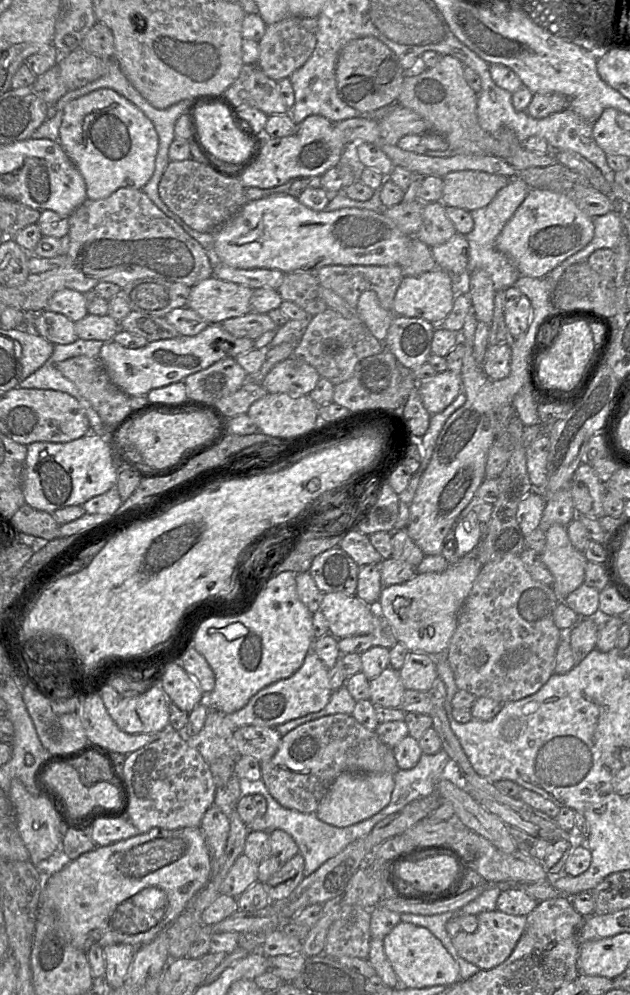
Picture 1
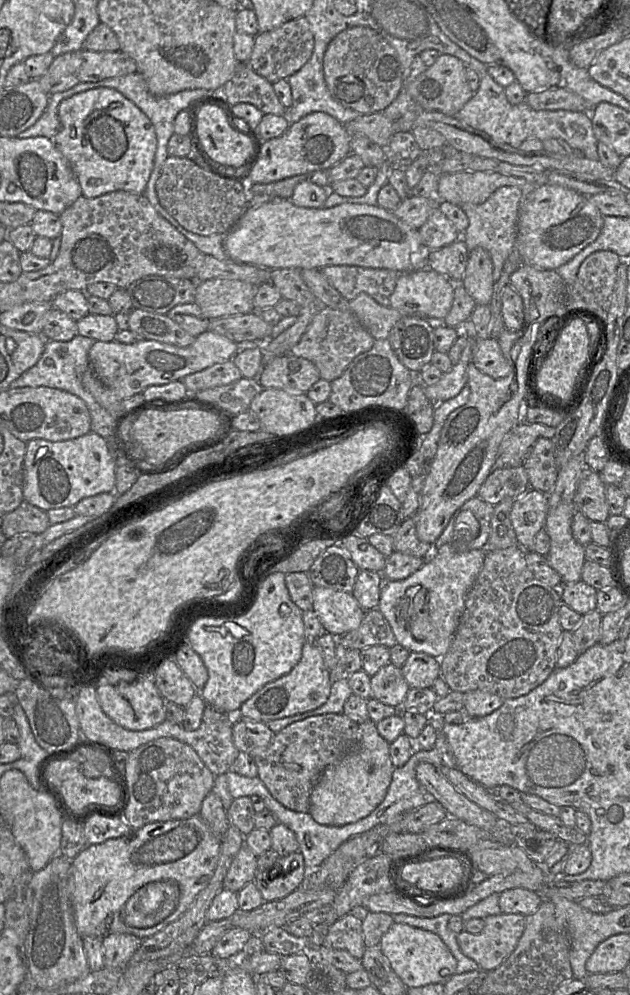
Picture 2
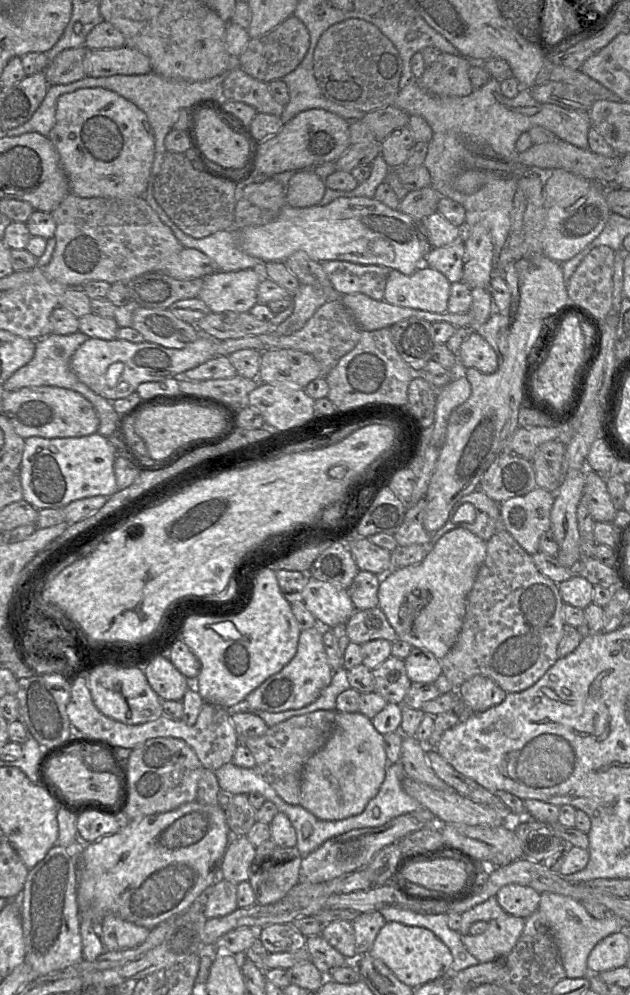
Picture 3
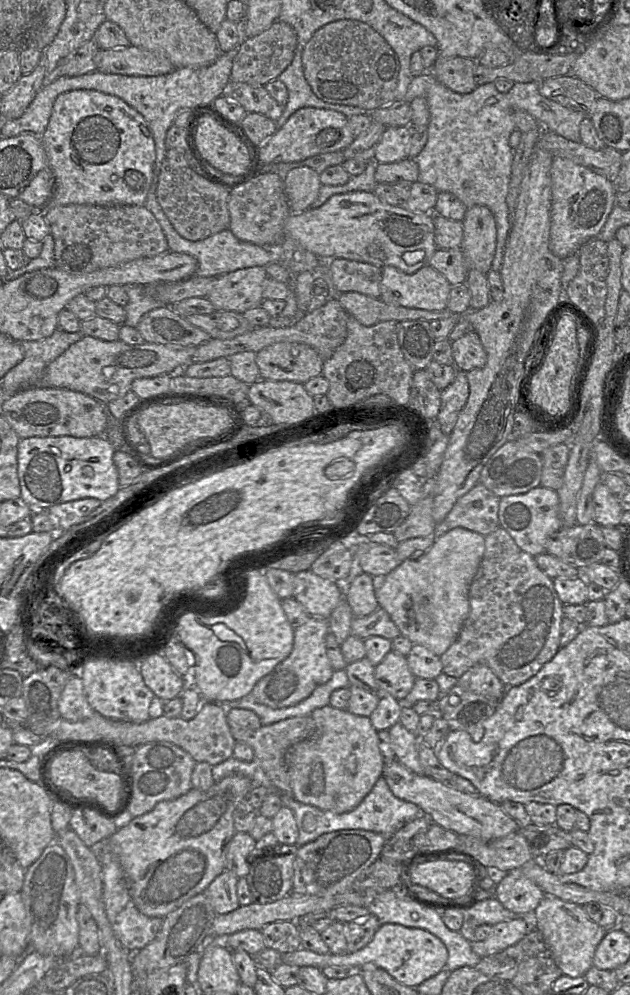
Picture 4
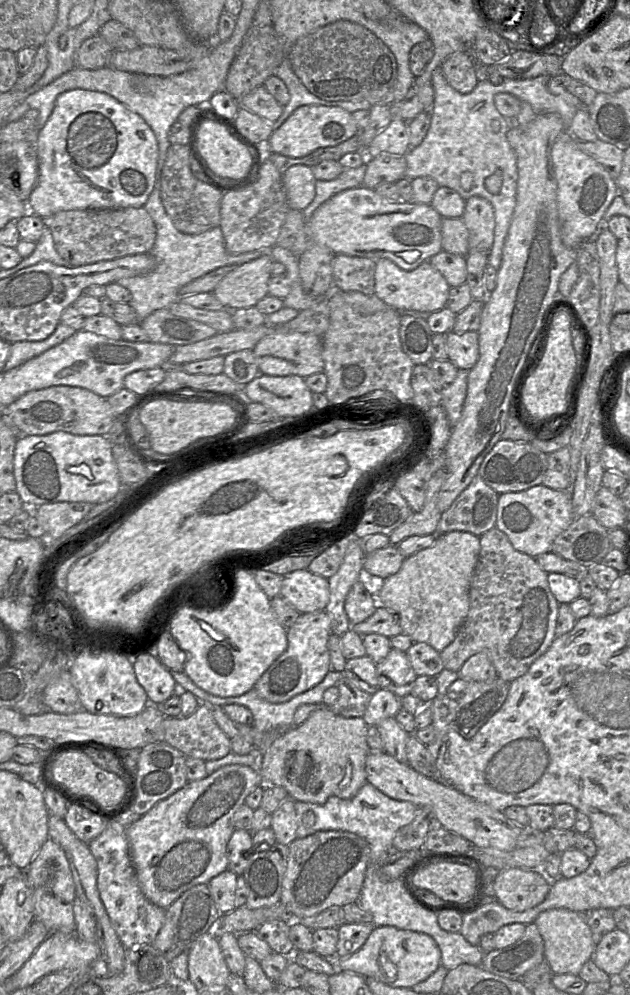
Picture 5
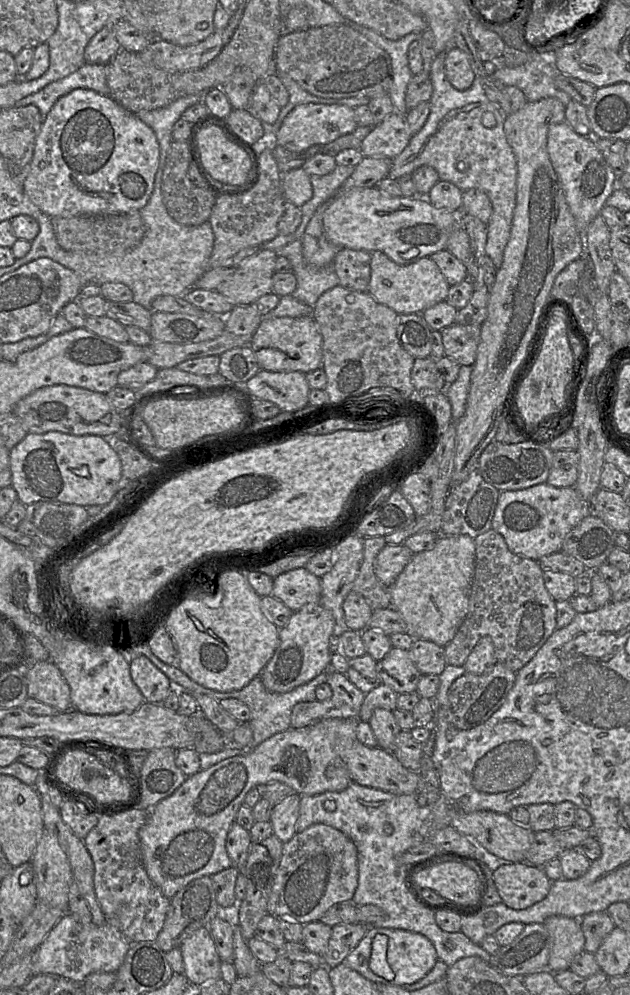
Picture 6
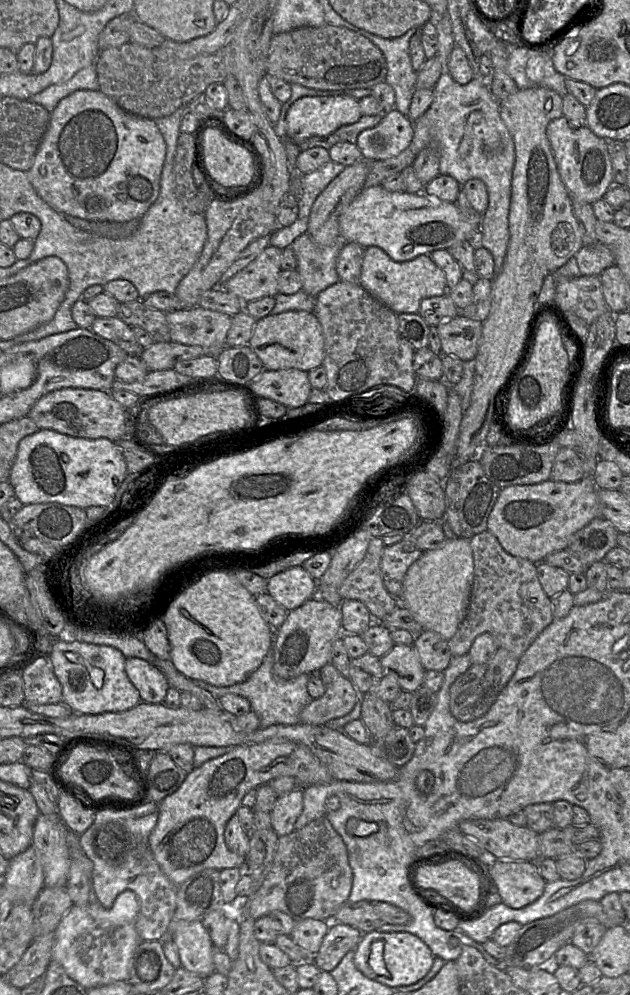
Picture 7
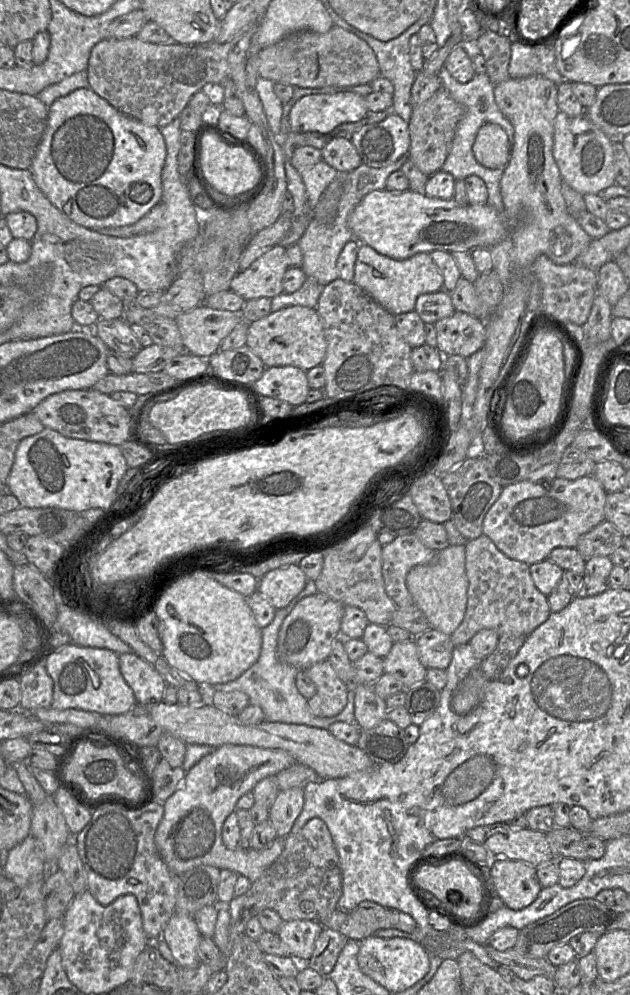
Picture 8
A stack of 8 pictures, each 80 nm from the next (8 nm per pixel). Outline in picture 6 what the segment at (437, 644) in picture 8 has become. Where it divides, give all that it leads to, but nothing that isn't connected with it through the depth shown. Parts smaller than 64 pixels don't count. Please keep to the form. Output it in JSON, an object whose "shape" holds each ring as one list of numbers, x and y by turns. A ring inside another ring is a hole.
{"shape":[[415,639,409,651,422,675,440,675,446,667,444,648,429,640]]}

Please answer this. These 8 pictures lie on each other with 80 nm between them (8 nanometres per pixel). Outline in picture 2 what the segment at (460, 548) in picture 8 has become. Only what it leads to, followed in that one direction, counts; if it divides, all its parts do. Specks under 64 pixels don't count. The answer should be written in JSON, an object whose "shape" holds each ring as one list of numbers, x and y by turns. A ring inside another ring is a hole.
{"shape":[[444,544,436,555,403,580,385,580,378,609,389,622,397,642,410,652,425,652,440,660,449,650,467,595,484,564,486,551,456,551]]}

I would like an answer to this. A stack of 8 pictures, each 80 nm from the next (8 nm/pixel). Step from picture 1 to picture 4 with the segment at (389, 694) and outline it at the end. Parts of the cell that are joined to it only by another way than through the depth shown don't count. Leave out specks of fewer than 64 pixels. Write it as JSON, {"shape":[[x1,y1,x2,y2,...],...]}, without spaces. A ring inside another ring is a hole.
{"shape":[[394,650,375,666,374,675,380,693,388,693,397,700,409,694,416,679,408,665,407,656]]}

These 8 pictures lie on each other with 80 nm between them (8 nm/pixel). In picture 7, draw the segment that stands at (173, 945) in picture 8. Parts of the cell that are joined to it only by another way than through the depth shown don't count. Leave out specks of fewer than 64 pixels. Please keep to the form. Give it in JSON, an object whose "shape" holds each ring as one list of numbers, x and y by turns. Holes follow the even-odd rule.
{"shape":[[180,921,175,924,172,941,177,945,181,967,207,978,215,972,214,944,201,921]]}

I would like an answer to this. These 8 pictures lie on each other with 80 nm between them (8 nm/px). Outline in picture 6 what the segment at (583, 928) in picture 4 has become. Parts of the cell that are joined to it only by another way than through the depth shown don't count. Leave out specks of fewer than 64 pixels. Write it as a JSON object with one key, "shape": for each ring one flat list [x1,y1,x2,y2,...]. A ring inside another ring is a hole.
{"shape":[[554,915,543,924,550,937,548,970,556,973,569,969,574,957,585,951,585,936,579,919]]}

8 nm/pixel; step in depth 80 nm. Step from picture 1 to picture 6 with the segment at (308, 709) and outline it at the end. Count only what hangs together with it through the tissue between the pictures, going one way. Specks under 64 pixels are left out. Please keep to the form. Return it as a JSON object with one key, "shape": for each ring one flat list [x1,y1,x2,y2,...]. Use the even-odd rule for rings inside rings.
{"shape":[[309,603,295,611,288,624,279,629,279,646,259,674,265,688,271,692,289,692,331,668,329,643,338,630,332,613,321,603]]}

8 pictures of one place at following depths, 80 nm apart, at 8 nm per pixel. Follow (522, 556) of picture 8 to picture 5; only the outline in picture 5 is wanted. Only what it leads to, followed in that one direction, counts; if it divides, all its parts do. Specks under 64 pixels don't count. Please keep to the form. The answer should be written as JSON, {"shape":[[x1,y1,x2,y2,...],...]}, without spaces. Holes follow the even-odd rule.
{"shape":[[543,484,519,492,499,494,496,525,520,552,537,557,552,549,555,539,565,531,575,516,570,491,554,490]]}

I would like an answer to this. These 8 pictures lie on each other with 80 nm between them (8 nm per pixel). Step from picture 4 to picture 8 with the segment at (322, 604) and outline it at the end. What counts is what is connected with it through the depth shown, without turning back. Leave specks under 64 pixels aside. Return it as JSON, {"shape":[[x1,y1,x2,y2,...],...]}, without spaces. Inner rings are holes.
{"shape":[[289,564,267,572,258,579,257,591,276,609,281,609,305,588,308,577,299,565]]}

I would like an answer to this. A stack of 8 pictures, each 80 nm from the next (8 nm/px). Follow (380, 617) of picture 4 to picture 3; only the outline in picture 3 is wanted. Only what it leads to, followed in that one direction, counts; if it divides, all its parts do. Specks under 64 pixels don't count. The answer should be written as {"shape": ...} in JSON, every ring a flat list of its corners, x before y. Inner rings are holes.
{"shape":[[377,606,366,610,355,610,346,622,346,631,351,642,363,644,370,640,399,639,383,610]]}

